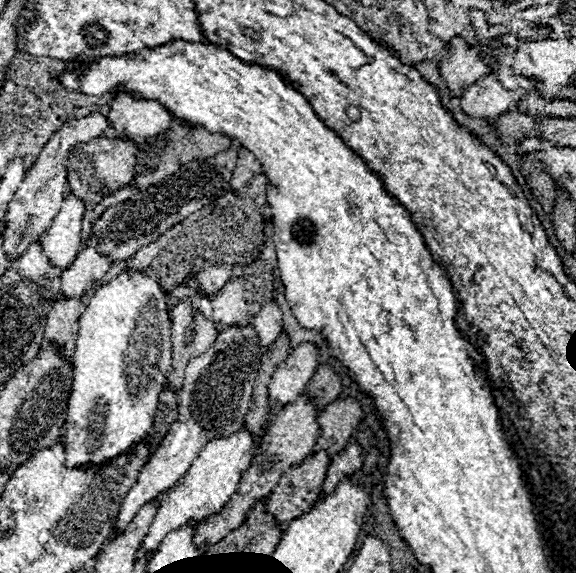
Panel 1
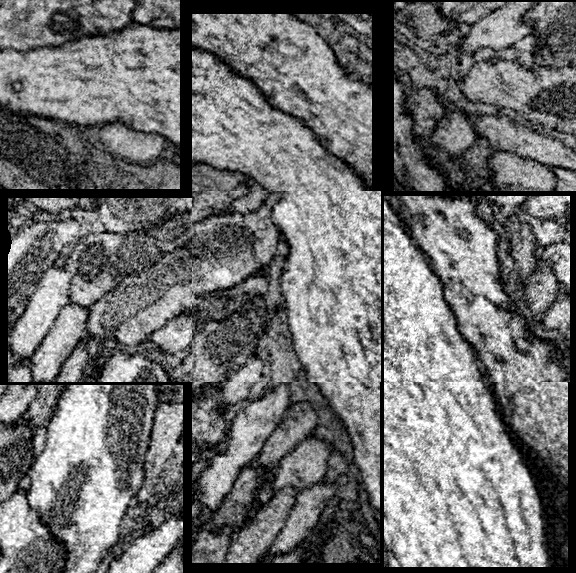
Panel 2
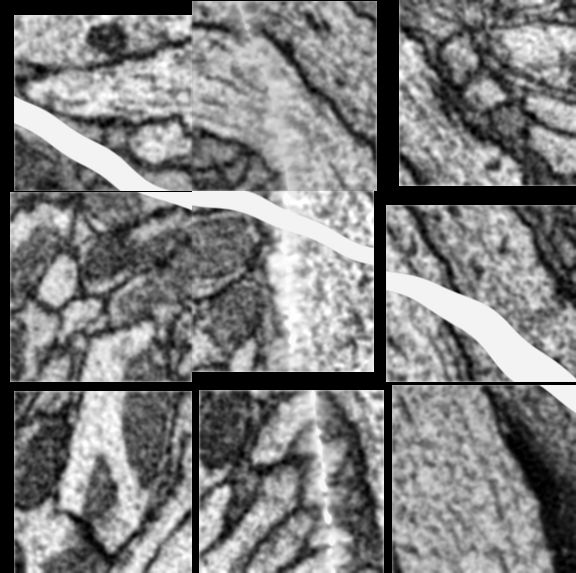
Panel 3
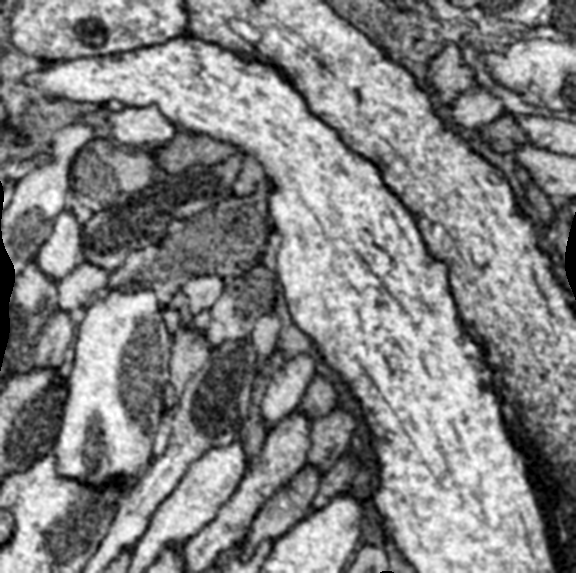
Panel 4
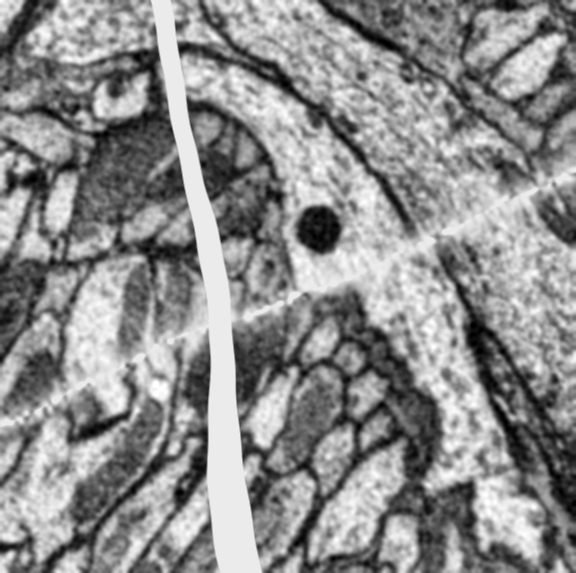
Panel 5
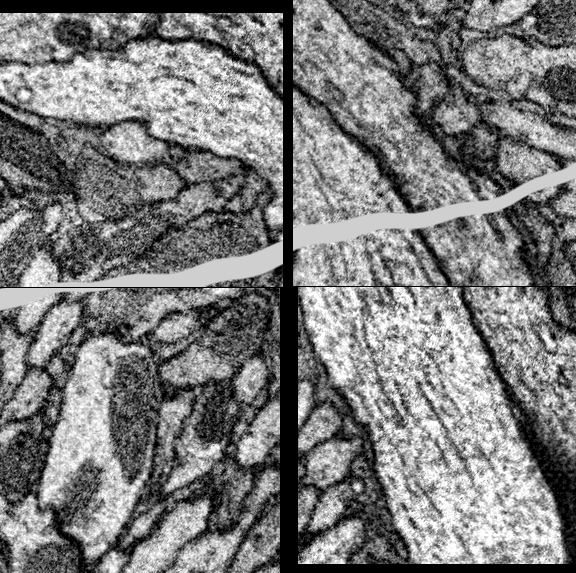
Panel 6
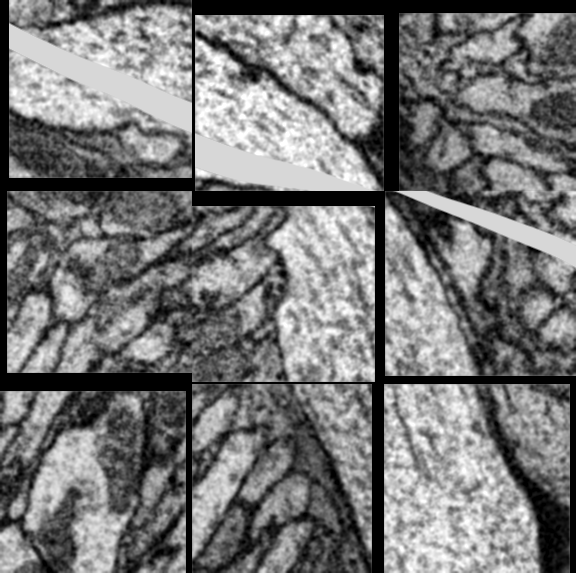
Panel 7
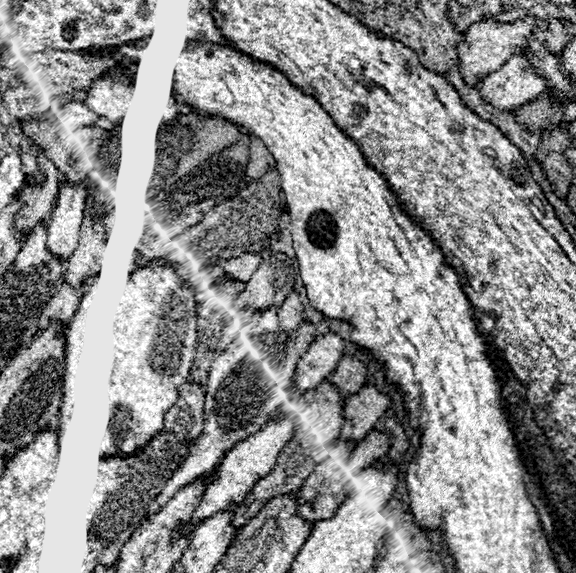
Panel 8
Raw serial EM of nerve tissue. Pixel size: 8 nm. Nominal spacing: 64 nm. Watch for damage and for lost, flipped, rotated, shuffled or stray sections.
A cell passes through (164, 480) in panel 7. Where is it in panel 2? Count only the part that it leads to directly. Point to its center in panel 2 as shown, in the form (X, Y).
(168, 418)

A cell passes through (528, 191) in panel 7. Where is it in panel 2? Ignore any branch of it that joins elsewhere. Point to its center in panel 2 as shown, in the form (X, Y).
(551, 203)

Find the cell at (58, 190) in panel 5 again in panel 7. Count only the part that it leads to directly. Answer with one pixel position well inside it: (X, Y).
(36, 312)

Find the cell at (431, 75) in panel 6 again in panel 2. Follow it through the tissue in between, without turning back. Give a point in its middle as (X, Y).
(424, 105)

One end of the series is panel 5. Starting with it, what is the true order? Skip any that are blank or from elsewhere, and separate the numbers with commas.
5, 8, 1, 4, 3, 6, 2, 7

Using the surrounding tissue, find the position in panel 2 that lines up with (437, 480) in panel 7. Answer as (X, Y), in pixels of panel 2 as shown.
(440, 458)

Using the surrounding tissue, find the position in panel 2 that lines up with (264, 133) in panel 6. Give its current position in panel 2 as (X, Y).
(260, 143)

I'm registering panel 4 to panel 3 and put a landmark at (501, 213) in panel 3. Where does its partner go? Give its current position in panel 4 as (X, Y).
(495, 217)

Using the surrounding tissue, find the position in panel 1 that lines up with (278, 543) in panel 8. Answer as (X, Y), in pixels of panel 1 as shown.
(258, 535)

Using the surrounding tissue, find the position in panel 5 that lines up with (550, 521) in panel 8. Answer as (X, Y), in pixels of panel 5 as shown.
(566, 516)

